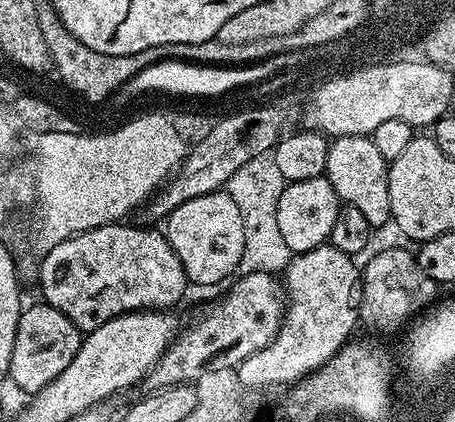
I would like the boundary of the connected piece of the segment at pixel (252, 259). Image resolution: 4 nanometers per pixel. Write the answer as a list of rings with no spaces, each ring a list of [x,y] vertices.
[[[268,155],[256,156],[251,158],[251,162],[243,162],[243,166],[239,166],[235,174],[231,174],[227,191],[231,198],[235,198],[239,214],[243,214],[245,249],[241,268],[245,272],[284,273],[285,267],[295,255],[283,239],[279,222],[275,219],[275,210],[279,210],[279,194],[283,194],[286,183],[279,166],[275,166],[275,162]]]

